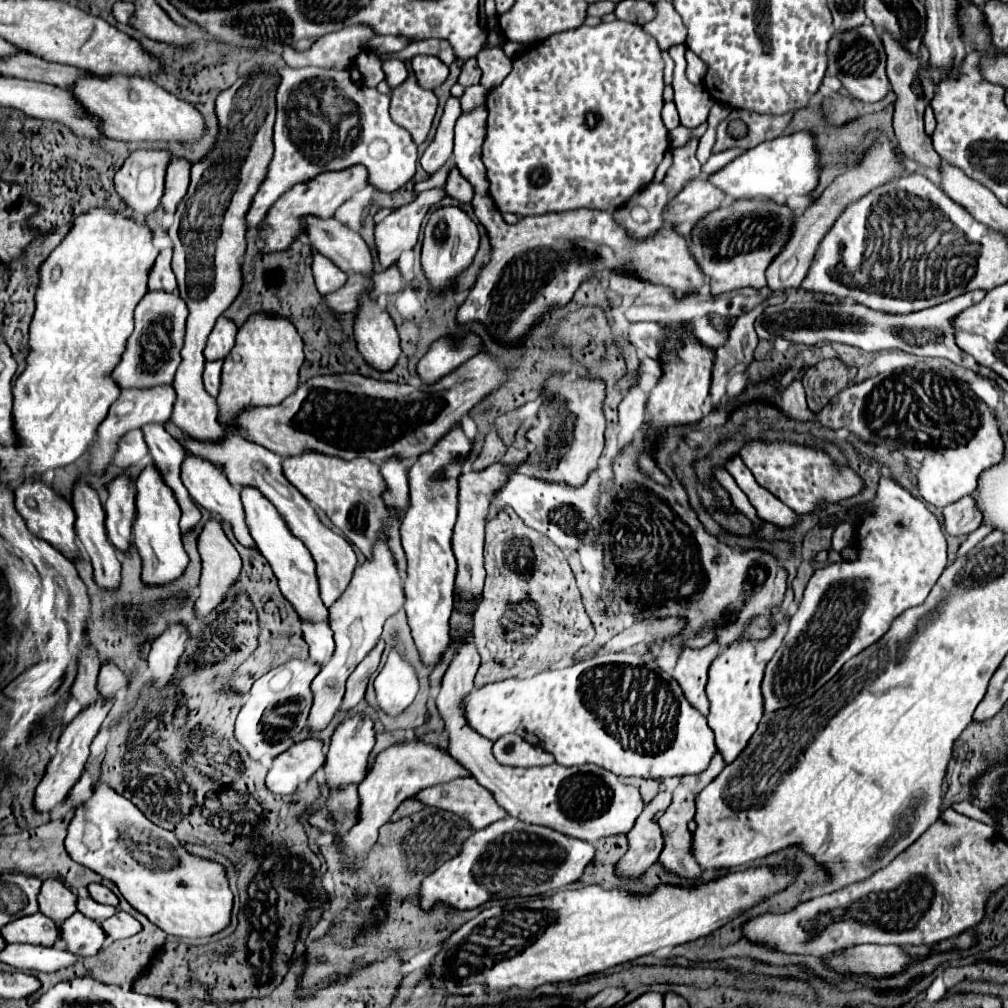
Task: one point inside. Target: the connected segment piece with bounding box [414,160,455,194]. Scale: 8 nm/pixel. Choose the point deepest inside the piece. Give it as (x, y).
(438, 179)

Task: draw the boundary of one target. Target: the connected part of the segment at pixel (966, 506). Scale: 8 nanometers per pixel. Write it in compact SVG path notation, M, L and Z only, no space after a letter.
M963 496L959 502L953 502L943 508L945 530L951 536L967 536L983 524L983 514L977 508L973 496Z

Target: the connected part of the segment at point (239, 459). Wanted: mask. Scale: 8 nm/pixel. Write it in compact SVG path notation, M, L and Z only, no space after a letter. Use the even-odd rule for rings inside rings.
M171 420L163 424L163 428L191 454L203 458L203 460L209 460L211 464L215 464L221 472L225 472L227 480L233 484L233 486L241 486L241 488L257 488L275 508L277 512L283 516L283 520L287 522L291 534L295 538L299 538L313 562L315 562L315 574L317 574L317 584L319 584L319 596L321 596L321 602L331 606L343 592L343 588L347 588L347 584L351 582L351 576L353 576L353 570L357 566L357 556L351 548L351 544L341 536L341 534L335 534L333 530L329 530L317 516L315 508L305 500L305 496L293 488L293 484L287 482L287 478L283 476L283 470L281 470L281 462L283 458L281 456L275 456L273 452L269 452L267 448L255 444L255 442L249 442L245 440L243 436L239 434L233 434L233 432L227 432L221 440L215 440L215 442L201 442L201 440L195 440L191 436L187 436L181 428L177 428Z

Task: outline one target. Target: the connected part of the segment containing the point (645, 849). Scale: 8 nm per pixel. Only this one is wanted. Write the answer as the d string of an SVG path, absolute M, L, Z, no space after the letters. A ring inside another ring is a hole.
M667 790L659 792L649 802L647 812L639 816L635 828L627 834L629 848L615 864L615 874L619 878L637 880L659 858L659 852L663 850L663 834L659 832L659 826L657 822L653 822L653 818L655 814L665 812L669 804L671 804L671 794Z

